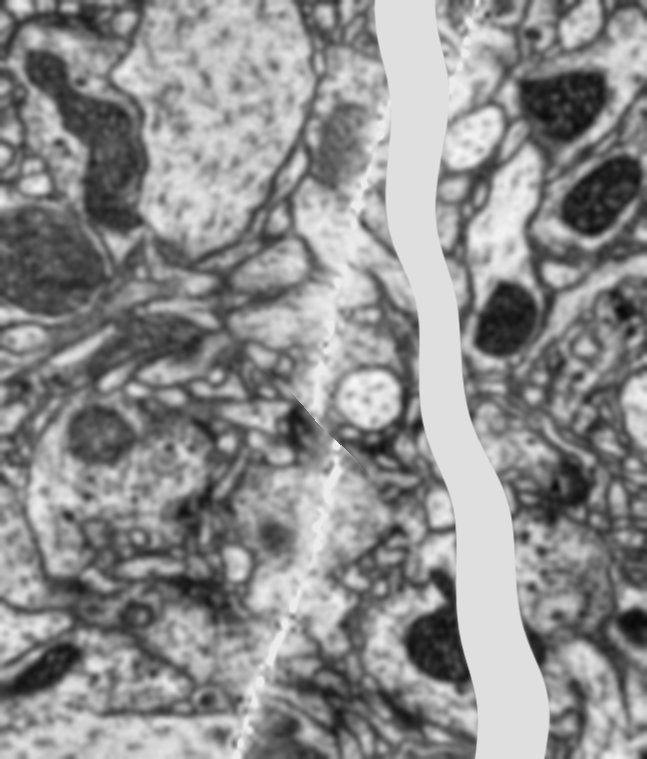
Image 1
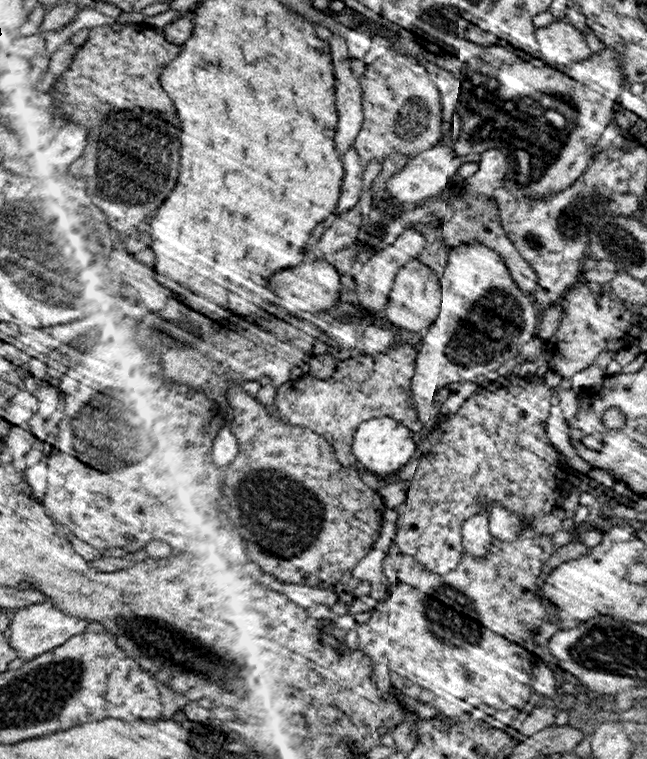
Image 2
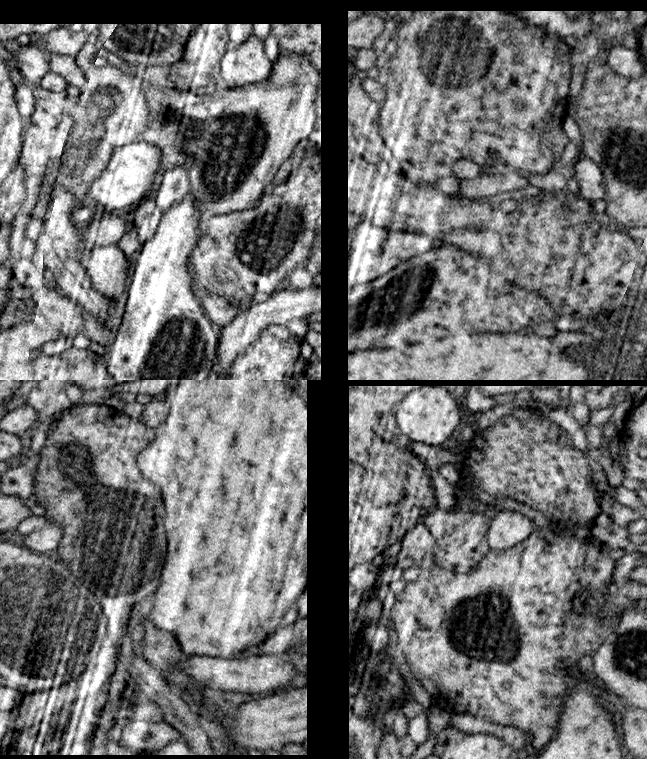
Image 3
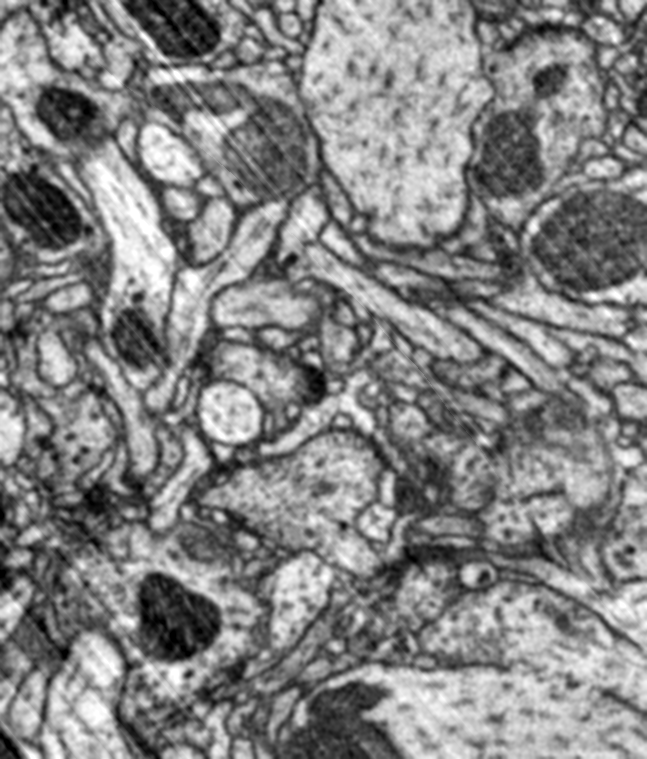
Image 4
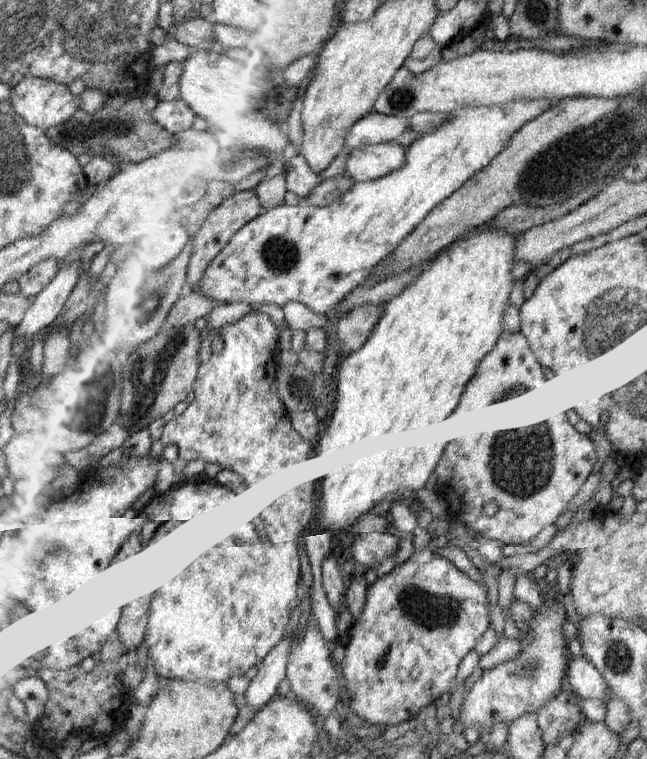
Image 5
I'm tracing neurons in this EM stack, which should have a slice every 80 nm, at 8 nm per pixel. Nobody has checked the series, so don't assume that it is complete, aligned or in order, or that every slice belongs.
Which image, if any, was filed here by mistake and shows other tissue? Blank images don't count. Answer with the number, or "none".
5

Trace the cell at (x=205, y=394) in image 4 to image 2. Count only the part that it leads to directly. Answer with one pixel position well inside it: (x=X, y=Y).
(x=383, y=446)

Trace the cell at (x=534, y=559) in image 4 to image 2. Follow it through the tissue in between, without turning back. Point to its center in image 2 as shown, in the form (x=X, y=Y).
(x=37, y=629)

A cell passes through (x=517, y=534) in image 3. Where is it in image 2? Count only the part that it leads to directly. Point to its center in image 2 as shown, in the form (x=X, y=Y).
(x=477, y=540)

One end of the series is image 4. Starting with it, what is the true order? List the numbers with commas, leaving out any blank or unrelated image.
4, 1, 3, 2

